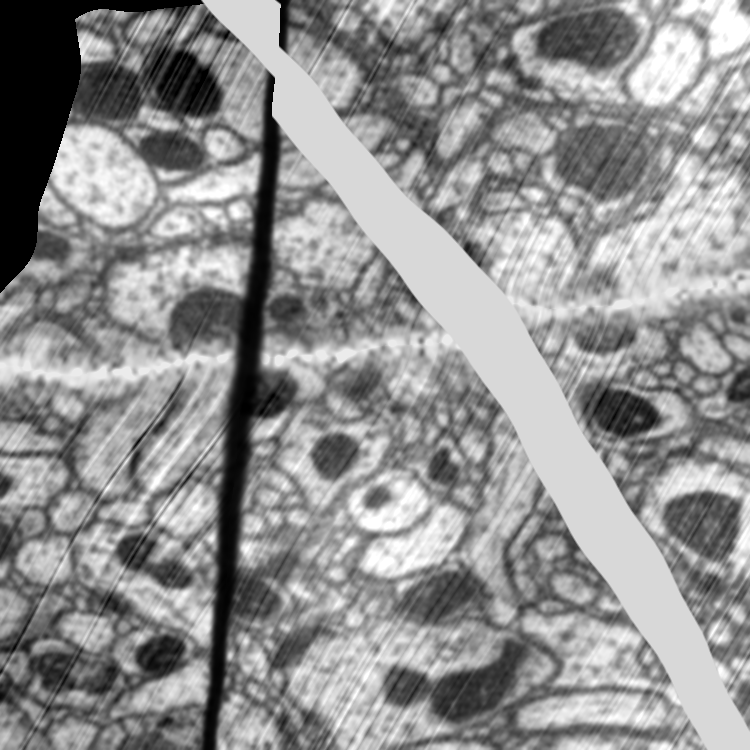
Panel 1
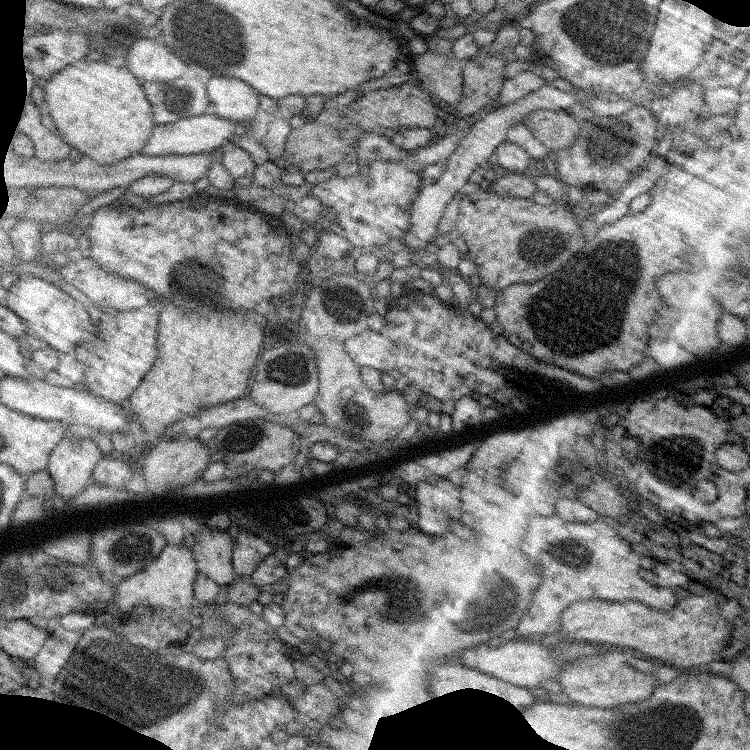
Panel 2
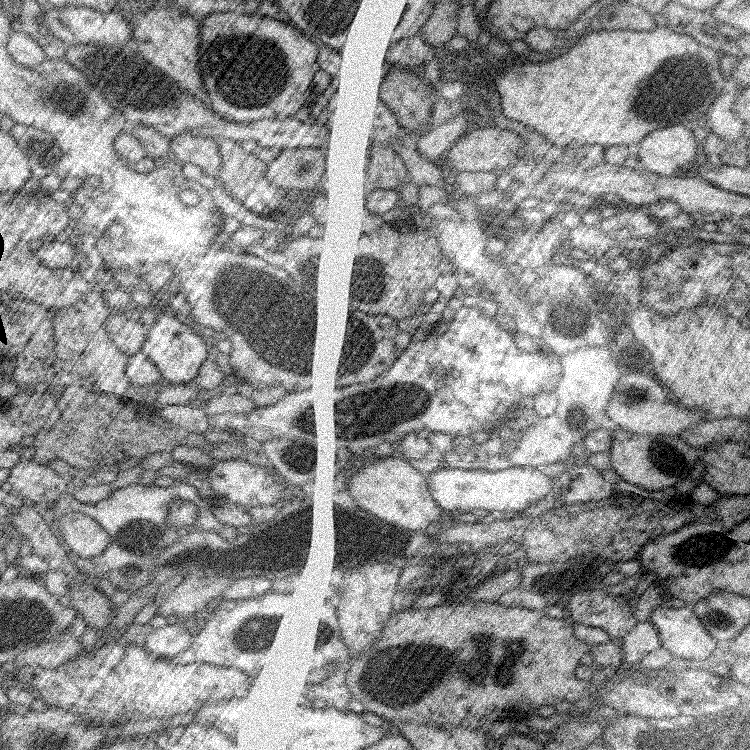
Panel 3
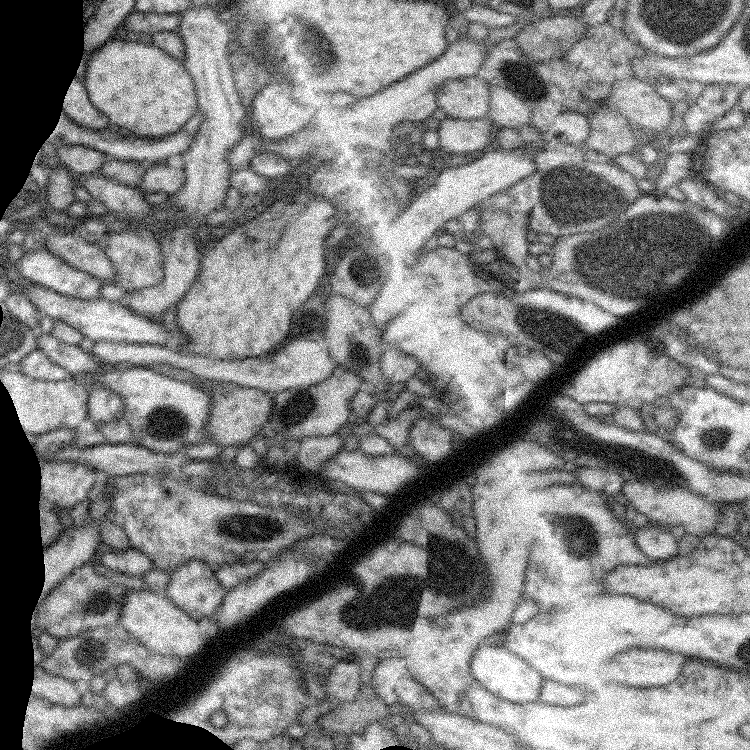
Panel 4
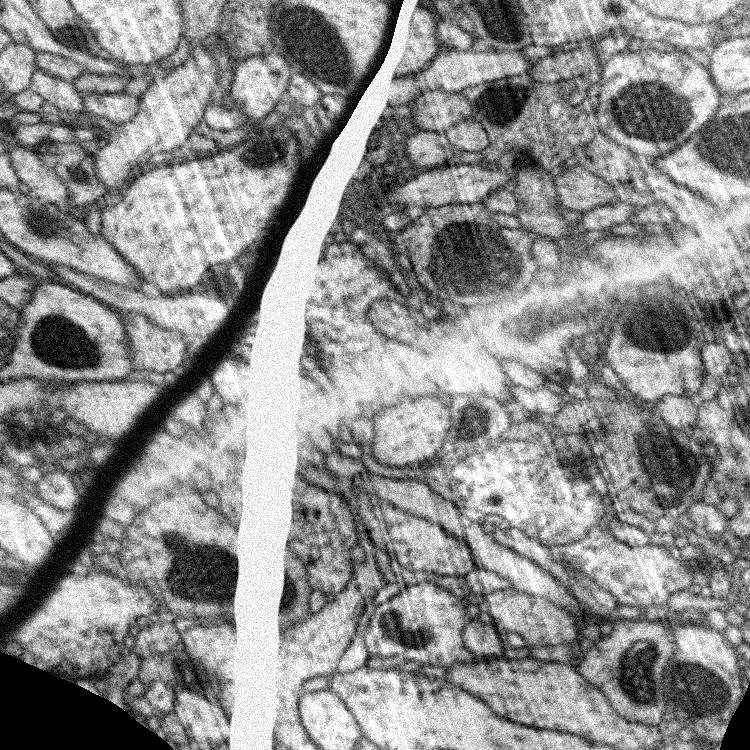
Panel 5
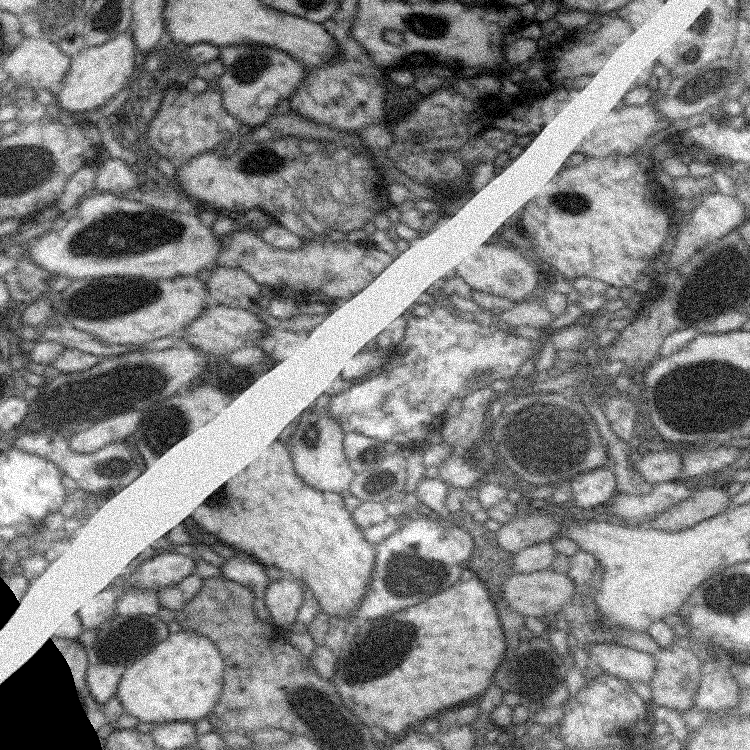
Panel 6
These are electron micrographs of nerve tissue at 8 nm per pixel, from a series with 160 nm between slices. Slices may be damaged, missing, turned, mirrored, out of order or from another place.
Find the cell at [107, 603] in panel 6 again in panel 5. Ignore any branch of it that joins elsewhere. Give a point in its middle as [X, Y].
[54, 91]

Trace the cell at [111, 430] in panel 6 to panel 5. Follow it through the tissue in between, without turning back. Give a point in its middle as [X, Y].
[44, 185]

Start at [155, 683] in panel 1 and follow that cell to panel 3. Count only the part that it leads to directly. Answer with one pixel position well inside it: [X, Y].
[680, 632]

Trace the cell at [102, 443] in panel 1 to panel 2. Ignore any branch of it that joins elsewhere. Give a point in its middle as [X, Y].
[114, 365]

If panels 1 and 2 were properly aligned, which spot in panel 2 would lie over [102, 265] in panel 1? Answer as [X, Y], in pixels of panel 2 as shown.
[90, 218]

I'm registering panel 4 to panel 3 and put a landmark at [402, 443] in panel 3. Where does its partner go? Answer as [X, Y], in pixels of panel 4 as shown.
[542, 365]

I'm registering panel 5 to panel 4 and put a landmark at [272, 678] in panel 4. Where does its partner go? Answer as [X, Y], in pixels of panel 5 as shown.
[74, 622]

